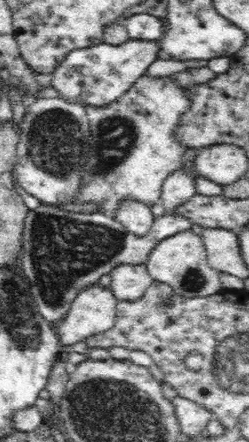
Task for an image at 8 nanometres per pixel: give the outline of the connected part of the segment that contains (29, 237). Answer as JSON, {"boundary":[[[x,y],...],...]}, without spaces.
{"boundary":[[[40,204],[35,209],[29,209],[23,223],[22,249],[19,262],[23,275],[28,279],[31,296],[40,315],[56,324],[65,319],[70,309],[70,303],[76,299],[77,293],[82,289],[96,284],[102,275],[110,274],[119,264],[146,264],[151,248],[170,234],[186,231],[193,223],[183,215],[163,214],[158,216],[149,233],[142,237],[135,237],[126,230],[117,218],[107,218],[102,213],[77,214],[64,209],[59,209],[48,204]]]}

